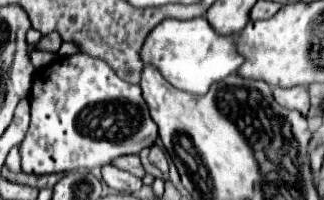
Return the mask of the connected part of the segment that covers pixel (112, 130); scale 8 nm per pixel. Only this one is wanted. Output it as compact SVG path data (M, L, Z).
M85 53L59 57L51 65L35 71L29 103L31 125L19 145L21 169L29 175L51 175L95 167L101 169L105 165L111 165L117 157L141 153L145 147L151 147L157 139L157 125L153 123L147 103L141 97L141 87L125 83L105 61L93 59Z

